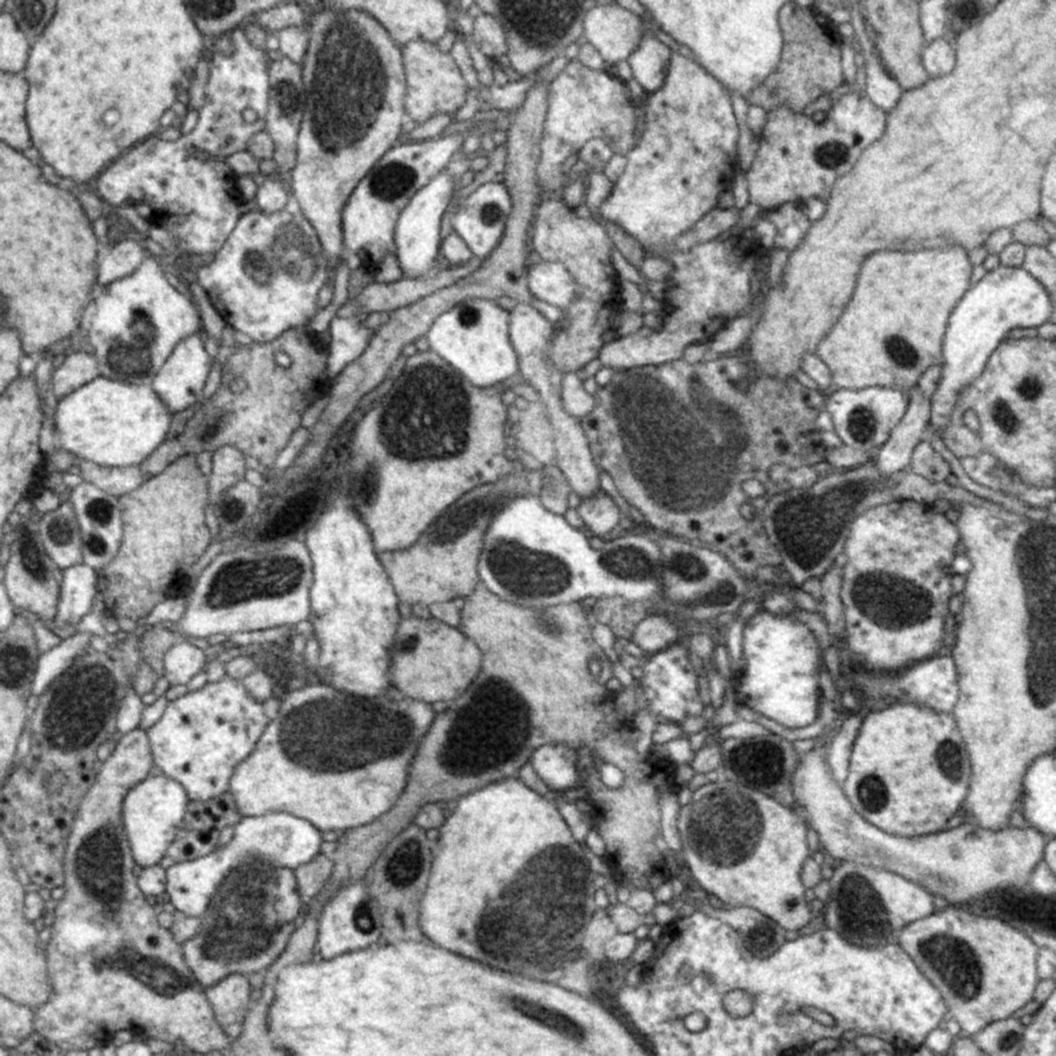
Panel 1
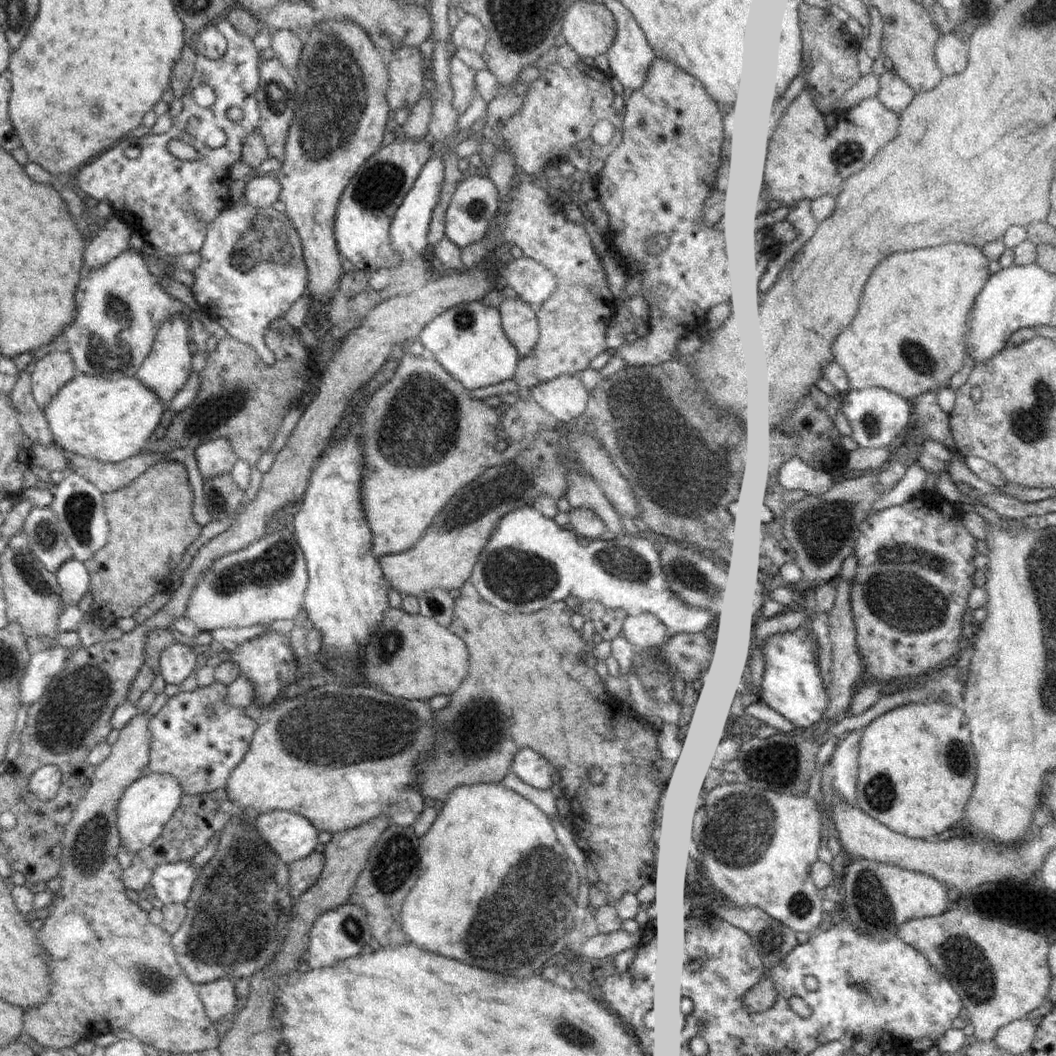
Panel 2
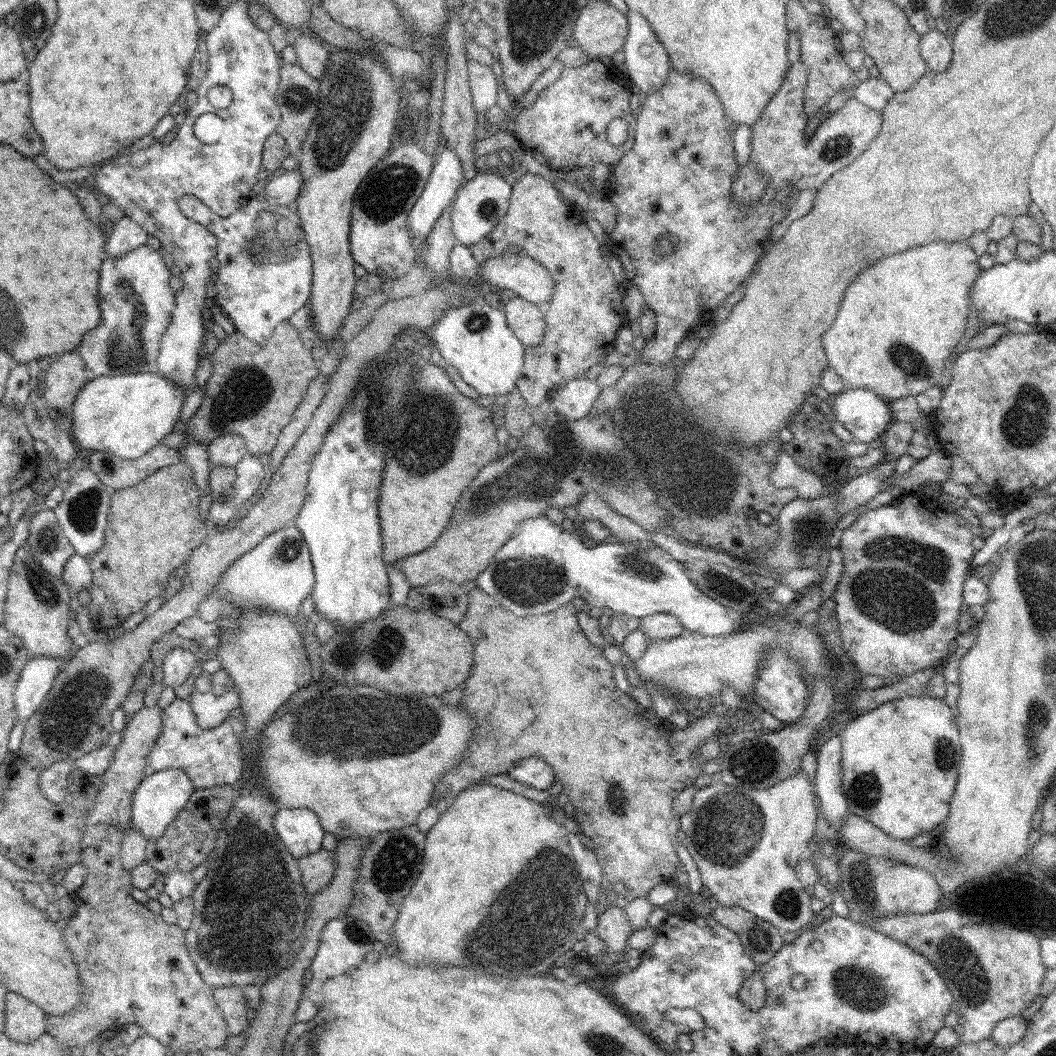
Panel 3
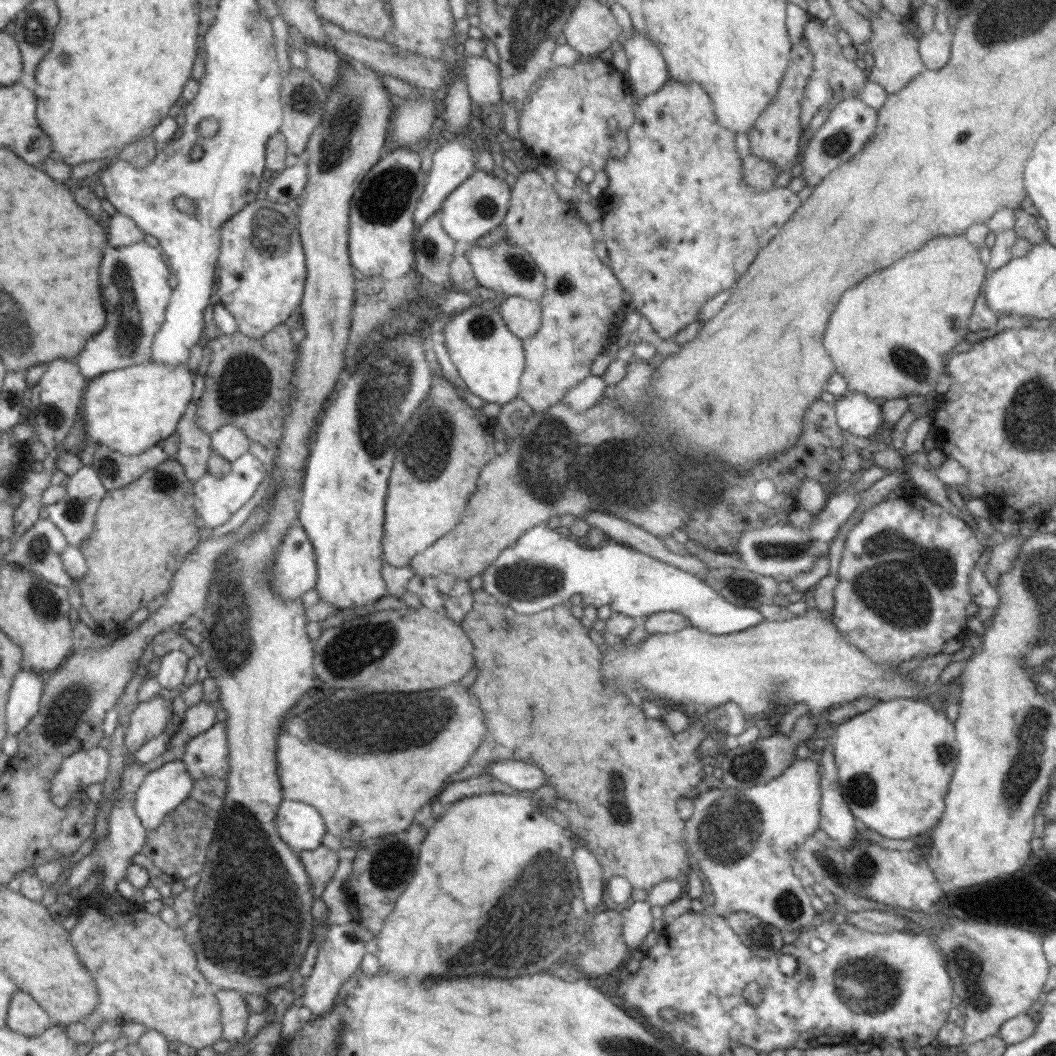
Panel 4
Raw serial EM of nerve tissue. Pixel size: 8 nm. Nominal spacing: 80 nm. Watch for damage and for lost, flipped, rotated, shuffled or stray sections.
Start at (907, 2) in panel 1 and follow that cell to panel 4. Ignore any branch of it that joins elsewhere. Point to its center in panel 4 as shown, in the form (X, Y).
(897, 57)

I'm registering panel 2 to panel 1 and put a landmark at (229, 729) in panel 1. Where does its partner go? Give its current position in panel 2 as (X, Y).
(224, 728)

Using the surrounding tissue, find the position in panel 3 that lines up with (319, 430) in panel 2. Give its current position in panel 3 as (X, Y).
(327, 431)

